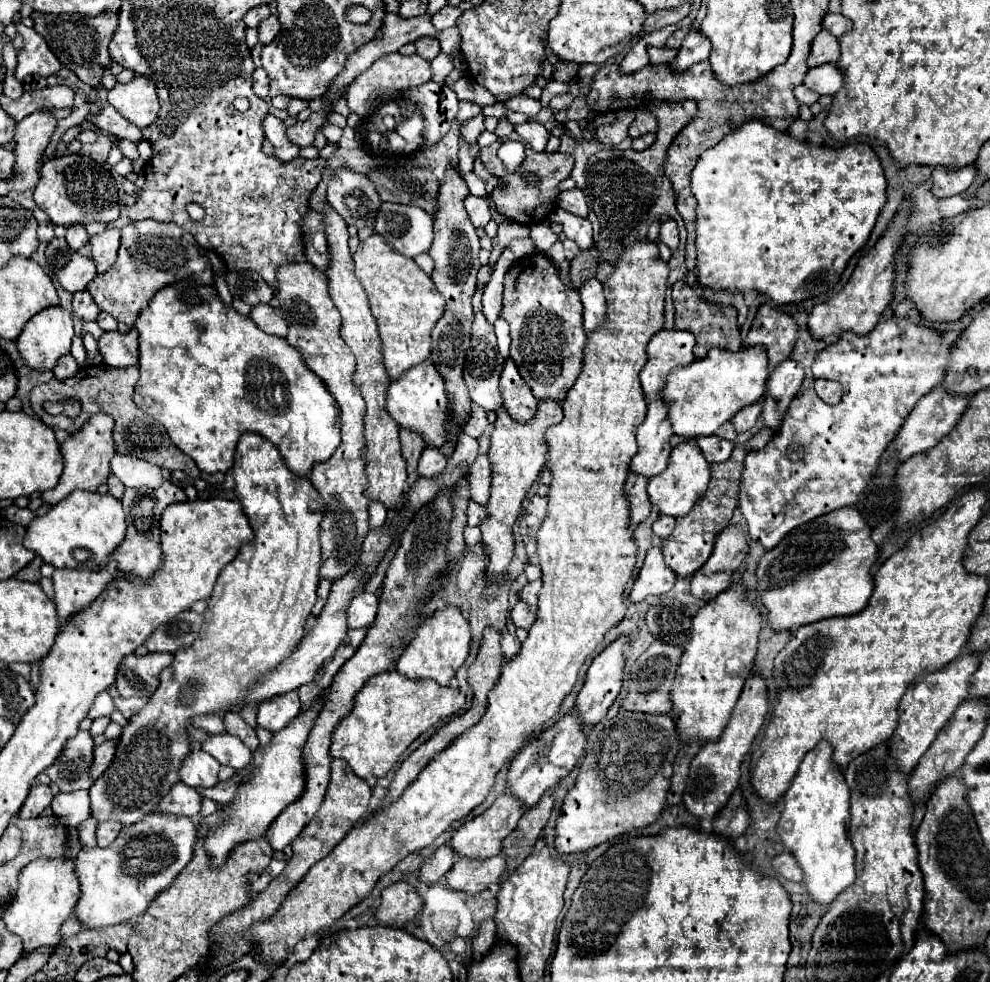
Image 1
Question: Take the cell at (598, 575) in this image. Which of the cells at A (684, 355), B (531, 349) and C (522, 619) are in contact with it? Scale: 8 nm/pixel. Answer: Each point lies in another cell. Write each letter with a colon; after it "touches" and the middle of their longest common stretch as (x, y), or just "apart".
A: touches (645, 363)
B: touches (580, 368)
C: touches (535, 618)

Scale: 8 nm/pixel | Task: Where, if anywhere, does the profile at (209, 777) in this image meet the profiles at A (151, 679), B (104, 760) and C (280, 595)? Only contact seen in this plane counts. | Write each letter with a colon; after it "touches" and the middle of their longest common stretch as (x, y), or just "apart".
A: apart
B: apart
C: touches (182, 762)

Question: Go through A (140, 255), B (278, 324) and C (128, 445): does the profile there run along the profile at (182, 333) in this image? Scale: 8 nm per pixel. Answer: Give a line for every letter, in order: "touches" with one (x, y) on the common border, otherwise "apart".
A: touches (167, 285)
B: touches (264, 330)
C: touches (176, 445)

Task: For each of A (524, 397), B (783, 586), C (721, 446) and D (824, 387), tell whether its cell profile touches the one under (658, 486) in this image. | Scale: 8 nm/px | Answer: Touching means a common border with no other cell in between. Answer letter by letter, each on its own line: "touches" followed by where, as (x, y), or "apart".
A: apart
B: apart
C: touches (701, 452)
D: apart

